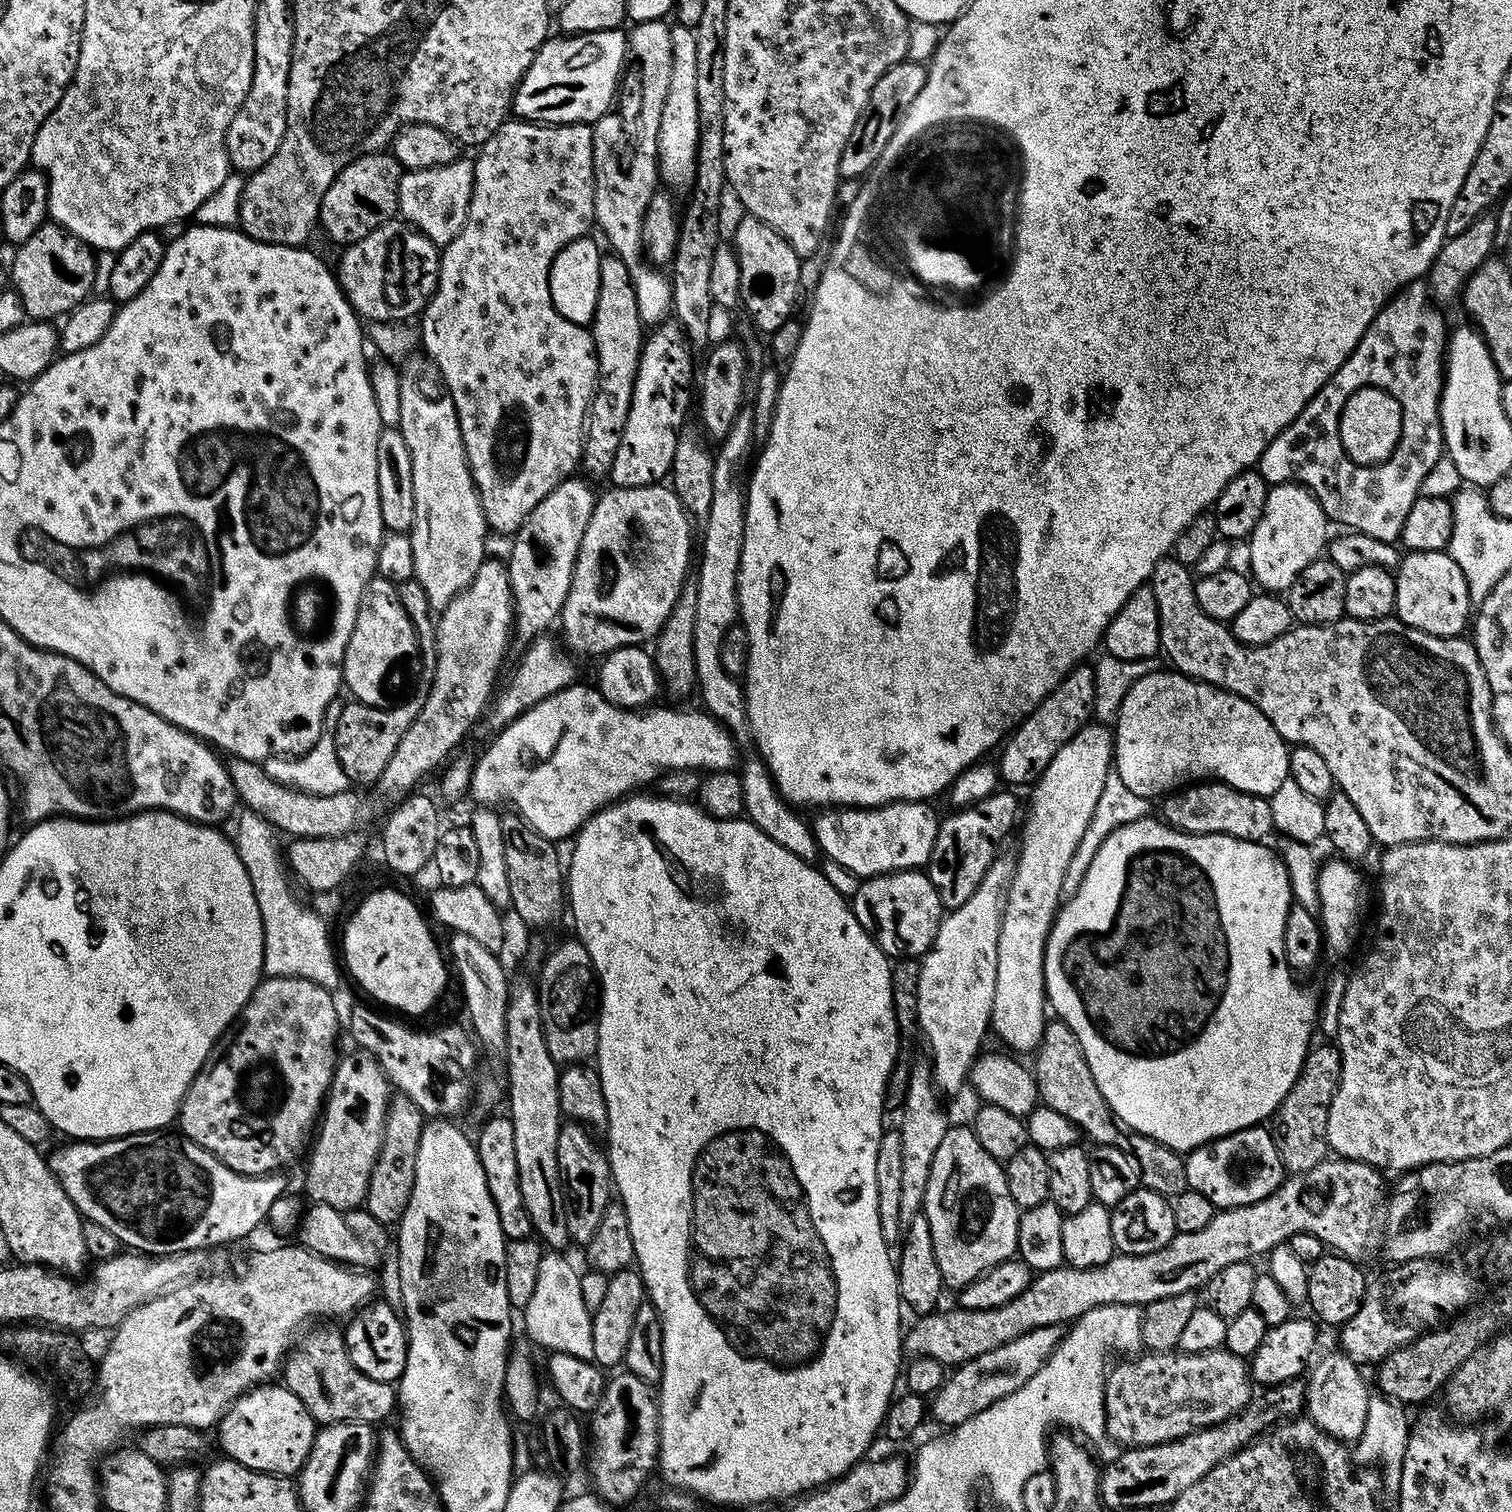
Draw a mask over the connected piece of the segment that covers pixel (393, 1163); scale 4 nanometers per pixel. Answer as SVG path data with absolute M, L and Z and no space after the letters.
M398 1094L389 1101L388 1114L384 1121L383 1144L368 1179L368 1192L364 1203L366 1211L382 1225L395 1225L404 1216L413 1190L418 1144L425 1123L423 1112L418 1110L416 1104L408 1097Z

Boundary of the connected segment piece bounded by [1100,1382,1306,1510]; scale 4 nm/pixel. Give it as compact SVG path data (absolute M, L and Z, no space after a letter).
M1289 1382L1269 1387L1267 1390L1248 1401L1248 1405L1235 1416L1229 1416L1220 1424L1209 1428L1200 1428L1196 1432L1186 1434L1177 1440L1162 1442L1161 1444L1146 1444L1143 1446L1128 1446L1119 1453L1109 1464L1104 1464L1100 1475L1100 1503L1105 1509L1120 1508L1126 1510L1130 1506L1146 1506L1149 1510L1155 1509L1155 1504L1167 1506L1179 1498L1194 1482L1206 1478L1214 1466L1226 1462L1238 1450L1242 1450L1247 1444L1251 1444L1257 1436L1263 1436L1265 1432L1273 1429L1278 1424L1285 1423L1301 1415L1306 1404L1306 1388L1303 1383Z

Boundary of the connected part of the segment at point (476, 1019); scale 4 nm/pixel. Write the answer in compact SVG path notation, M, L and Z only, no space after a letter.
M452 932L448 948L452 951L452 956L456 964L456 968L462 980L462 990L466 1000L466 1008L470 1016L470 1023L473 1035L477 1041L490 1052L491 1056L496 1060L501 1059L506 1048L506 1032L505 1032L505 1012L508 1009L508 994L510 991L510 980L506 978L506 972L498 960L500 959L495 953L486 950L486 946L480 945L478 942L468 940L466 934L461 932Z

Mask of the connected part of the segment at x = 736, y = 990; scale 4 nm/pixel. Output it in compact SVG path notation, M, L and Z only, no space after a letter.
M632 794L632 795L629 795L629 796L628 796L628 797L627 797L627 798L625 798L625 799L623 799L623 800L617 800L617 801L616 801L616 803L614 803L614 804L610 804L610 805L608 805L608 807L606 807L606 808L604 808L604 809L603 809L603 810L602 810L602 811L601 811L601 812L597 812L597 813L596 813L596 815L594 815L594 816L591 816L591 818L590 818L590 819L588 819L588 821L587 821L587 822L585 822L585 824L583 824L583 825L582 825L582 826L581 826L581 827L580 827L580 831L579 831L579 832L577 832L577 833L576 833L576 835L575 835L575 837L574 837L574 843L576 843L576 845L574 845L574 846L573 846L573 848L572 848L572 861L570 861L570 862L569 862L569 864L568 864L568 861L567 861L567 864L566 864L566 904L567 904L567 907L568 907L568 908L570 908L570 907L572 907L572 924L573 924L573 926L574 926L574 927L576 927L576 932L574 932L574 936L575 936L575 939L577 939L577 940L580 940L580 941L581 941L581 942L582 942L582 946L586 946L586 950L587 950L587 951L588 951L588 953L589 953L589 954L590 954L590 958L591 958L591 959L592 959L592 967L593 967L593 969L594 969L594 972L595 972L595 975L596 975L596 976L597 976L597 977L598 977L598 1019L597 1019L597 1022L596 1022L596 1025L597 1025L597 1026L598 1026L598 1038L599 1038L599 1039L600 1039L600 1041L598 1041L598 1042L597 1042L597 1043L596 1043L596 1055L595 1055L595 1059L596 1059L596 1060L597 1060L597 1061L599 1061L599 1060L600 1060L600 1064L599 1064L599 1063L598 1063L598 1071L599 1071L599 1074L600 1074L600 1081L601 1081L601 1082L602 1082L602 1094L606 1094L606 1106L607 1106L607 1107L608 1107L608 1127L607 1127L607 1129L606 1129L606 1135L608 1135L608 1144L607 1144L607 1143L606 1143L606 1153L607 1153L607 1158L608 1158L608 1164L609 1164L609 1166L610 1166L610 1168L611 1168L611 1179L612 1179L612 1180L613 1180L613 1181L614 1181L614 1188L615 1188L615 1191L616 1191L616 1192L617 1192L617 1193L618 1193L618 1191L620 1191L620 1196L618 1196L618 1200L619 1200L619 1203L621 1203L621 1204L623 1204L623 1206L624 1206L624 1209L625 1209L625 1210L626 1210L626 1218L627 1218L627 1219L628 1219L628 1221L629 1221L629 1222L630 1222L630 1238L634 1238L634 1239L635 1239L635 1240L636 1240L636 1245L635 1245L635 1246L634 1246L634 1254L635 1254L635 1255L636 1255L636 1258L635 1258L635 1261L634 1261L634 1264L635 1264L635 1267L636 1267L636 1268L637 1268L637 1269L638 1269L638 1271L639 1271L639 1274L640 1274L640 1276L641 1276L641 1277L642 1277L642 1279L643 1279L643 1280L644 1280L644 1291L645 1291L645 1293L646 1293L646 1296L647 1296L647 1299L648 1299L648 1300L649 1300L649 1301L650 1301L650 1303L651 1303L651 1304L653 1304L653 1305L654 1305L654 1306L655 1306L655 1307L656 1307L656 1312L657 1312L657 1314L658 1314L658 1315L659 1315L659 1316L660 1316L660 1321L661 1321L661 1322L662 1322L662 1374L661 1374L661 1375L660 1375L660 1382L659 1382L659 1385L658 1385L658 1403L659 1403L659 1405L660 1405L660 1454L659 1454L659 1457L658 1457L658 1472L659 1472L659 1475L661 1475L661 1474L662 1474L662 1475L664 1475L664 1480L665 1480L665 1482L666 1482L666 1483L668 1483L668 1486L671 1486L671 1487L672 1487L672 1488L673 1488L673 1489L676 1489L676 1490L683 1490L683 1491L684 1491L684 1492L685 1492L685 1493L688 1493L688 1494L691 1494L691 1495L692 1495L692 1496L693 1496L693 1497L696 1497L696 1498L699 1498L699 1496L701 1496L701 1498L702 1498L702 1499L704 1499L704 1500L709 1500L709 1502L710 1502L710 1503L712 1503L712 1504L733 1504L733 1506L734 1506L734 1507L736 1507L736 1508L748 1508L748 1507L750 1507L750 1506L751 1506L751 1504L765 1504L765 1506L768 1506L768 1505L771 1505L771 1504L772 1504L772 1503L773 1503L773 1502L787 1502L787 1501L789 1501L789 1500L791 1500L791 1499L793 1499L793 1498L795 1498L795 1497L797 1497L797 1496L799 1496L799 1495L801 1495L801 1494L803 1494L803 1493L806 1493L806 1492L810 1492L810 1491L812 1491L812 1489L814 1489L814 1488L819 1488L819 1487L820 1487L820 1485L821 1485L821 1484L829 1484L829 1483L830 1483L830 1482L831 1482L831 1481L832 1481L832 1480L836 1480L836 1479L837 1479L837 1478L838 1478L838 1477L840 1477L840 1476L844 1476L844 1475L846 1475L846 1473L848 1473L848 1471L850 1471L850 1469L852 1469L852 1467L854 1467L854 1466L855 1466L855 1464L859 1464L859 1463L860 1463L860 1461L861 1461L861 1460L863 1460L863 1459L865 1459L865 1456L866 1456L866 1453L867 1453L867 1452L864 1452L864 1451L866 1451L866 1450L867 1450L867 1448L868 1448L868 1447L870 1447L870 1446L871 1446L871 1444L872 1444L872 1439L874 1439L874 1438L875 1438L875 1436L876 1436L876 1431L878 1431L878 1430L879 1430L879 1431L881 1431L881 1428L882 1428L882 1425L883 1425L883 1422L884 1422L884 1417L885 1417L885 1416L887 1416L887 1415L888 1415L888 1409L889 1409L889 1407L890 1407L890 1405L891 1405L891 1403L892 1403L892 1401L893 1401L893 1399L894 1399L894 1393L895 1393L895 1392L896 1392L896 1391L897 1391L897 1389L896 1389L896 1390L895 1390L895 1388L896 1388L896 1380L897 1380L897 1384L898 1384L898 1377L899 1377L899 1376L900 1376L900 1375L901 1375L901 1372L902 1372L902 1360L901 1360L901 1364L900 1364L900 1356L901 1356L901 1357L902 1357L902 1327L901 1327L901 1328L900 1328L900 1312L901 1312L901 1313L902 1313L902 1301L901 1301L901 1299L900 1299L900 1291L899 1291L899 1290L898 1290L898 1278L897 1278L897 1277L896 1277L896 1266L895 1266L895 1263L894 1263L894 1256L893 1256L893 1253L891 1253L891 1254L890 1254L890 1253L888 1253L888 1252L891 1252L891 1251L890 1251L890 1246L889 1246L889 1244L887 1244L887 1242L886 1242L886 1241L884 1241L884 1239L883 1239L883 1238L882 1238L882 1222L878 1222L878 1178L877 1178L877 1177L876 1177L876 1163L877 1163L877 1162L878 1162L878 1150L879 1150L879 1149L880 1149L880 1137L881 1137L881 1136L883 1136L883 1135L884 1135L884 1133L885 1133L885 1131L886 1131L886 1125L884 1125L884 1091L886 1091L886 1090L887 1090L887 1088L888 1088L888 1075L890 1075L890 1074L891 1074L891 1072L892 1072L892 1067L894 1067L894 1066L895 1066L895 1064L896 1064L896 1055L898 1055L898 1054L899 1054L899 1052L900 1052L900 1028L899 1028L899 1026L898 1026L898 1025L896 1025L896 1008L895 1008L895 1006L894 1006L894 1005L892 1005L892 968L891 968L891 966L890 966L890 965L888 965L888 964L891 964L891 963L890 963L890 960L889 960L889 957L887 957L887 956L885 956L885 954L884 954L884 952L883 952L883 950L881 950L881 948L880 948L880 947L878 947L878 946L877 946L877 944L876 944L876 943L874 943L874 942L873 942L873 940L872 940L872 935L870 935L870 933L869 933L869 932L867 932L867 931L866 931L866 929L865 929L865 928L864 928L864 927L863 927L863 926L862 926L862 925L860 925L860 923L859 923L859 922L858 922L858 918L857 918L857 917L856 917L856 916L855 916L855 914L854 914L854 913L853 913L853 912L852 912L852 909L851 909L851 907L850 907L850 904L849 904L849 901L848 901L848 900L847 900L847 899L845 899L845 898L844 898L844 896L843 896L843 895L842 895L842 894L840 894L840 893L839 893L839 892L838 892L838 890L836 890L836 889L835 889L835 888L834 888L834 886L832 886L832 885L831 885L831 884L830 884L830 882L828 882L828 881L827 881L827 879L826 879L826 878L825 878L825 877L824 877L824 876L823 876L823 874L822 874L822 872L821 872L821 869L820 869L820 868L819 868L819 867L816 867L816 866L813 866L813 865L812 865L812 864L811 864L811 863L809 863L809 861L807 861L807 860L803 860L803 859L802 859L802 858L798 858L798 854L790 854L790 850L786 850L786 846L778 846L778 842L774 842L774 838L766 838L766 834L762 834L762 830L758 830L758 826L754 826L754 825L753 825L753 824L751 824L751 823L750 823L750 821L748 821L748 820L747 820L747 818L737 818L737 819L734 819L734 820L715 820L715 818L713 818L713 816L710 816L710 815L708 815L708 813L707 813L707 812L705 812L705 811L703 811L703 810L701 810L701 809L700 809L700 808L699 808L699 807L697 807L697 805L696 805L696 804L695 804L695 803L692 803L692 802L685 802L685 801L683 801L683 800L665 800L665 799L663 799L663 798L661 798L661 797L659 797L659 796L657 796L657 795L655 795L655 794L649 794L649 796L644 796L644 795L648 795L648 794Z

